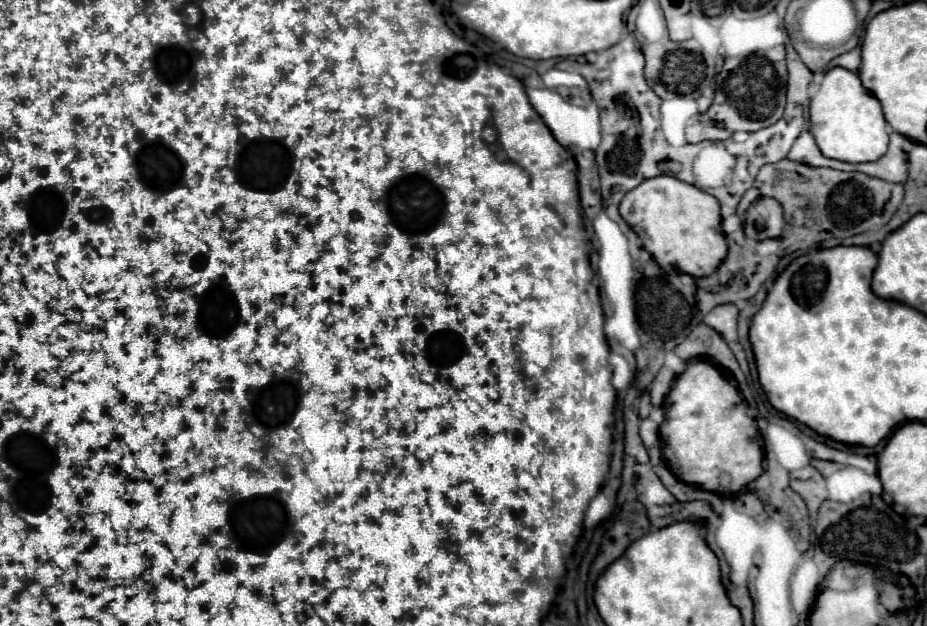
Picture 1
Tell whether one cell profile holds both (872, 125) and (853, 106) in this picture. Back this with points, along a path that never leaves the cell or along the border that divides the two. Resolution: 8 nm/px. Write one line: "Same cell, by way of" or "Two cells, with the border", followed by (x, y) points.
Same cell, by way of (860, 116)

